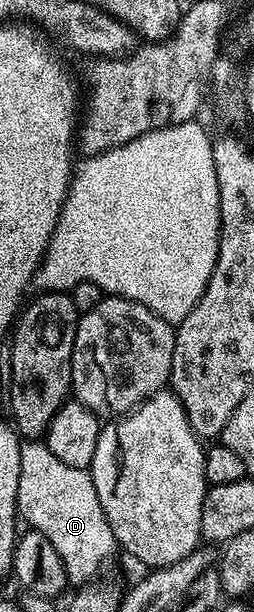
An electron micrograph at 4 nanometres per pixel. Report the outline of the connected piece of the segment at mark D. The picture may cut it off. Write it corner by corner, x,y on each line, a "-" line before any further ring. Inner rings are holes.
25,440
21,444
21,455
19,456
19,492
17,493
17,512
22,519
29,521
28,525
34,530
38,530
43,536
47,536
47,540
51,540
55,552
59,552
59,560
63,560
63,568
67,572
70,583
74,587
80,588
86,584
92,583
98,577
97,573
101,570
101,565
112,556
113,550
118,549
115,536
111,532
111,524
107,524
107,516
103,516
103,504
99,504
99,492
95,492
95,484
93,483
93,475
89,470
80,470
79,468
71,468
71,464
63,464
63,460
59,460
54,456
48,448
45,447
44,441
41,440

